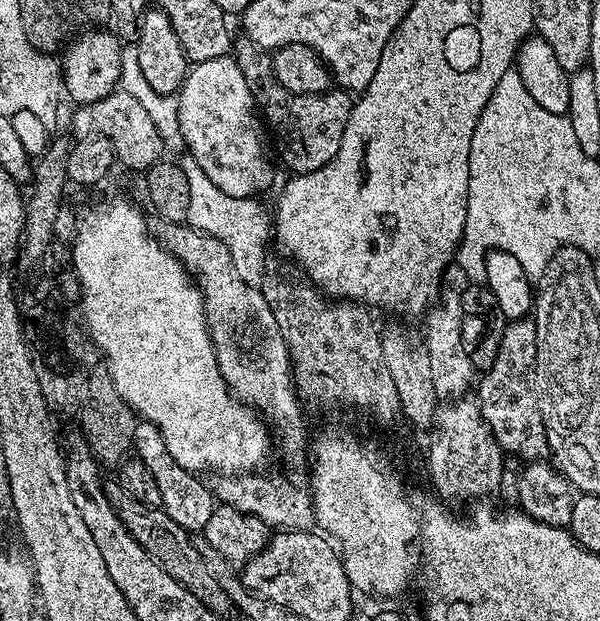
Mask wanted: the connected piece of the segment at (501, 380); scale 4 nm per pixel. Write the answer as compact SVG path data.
M534 318L512 319L503 328L497 361L493 361L491 368L482 372L477 383L480 413L493 438L504 453L508 456L516 455L522 461L543 461L549 455L547 437L543 430L543 413L539 410L535 390L536 357L537 333Z

